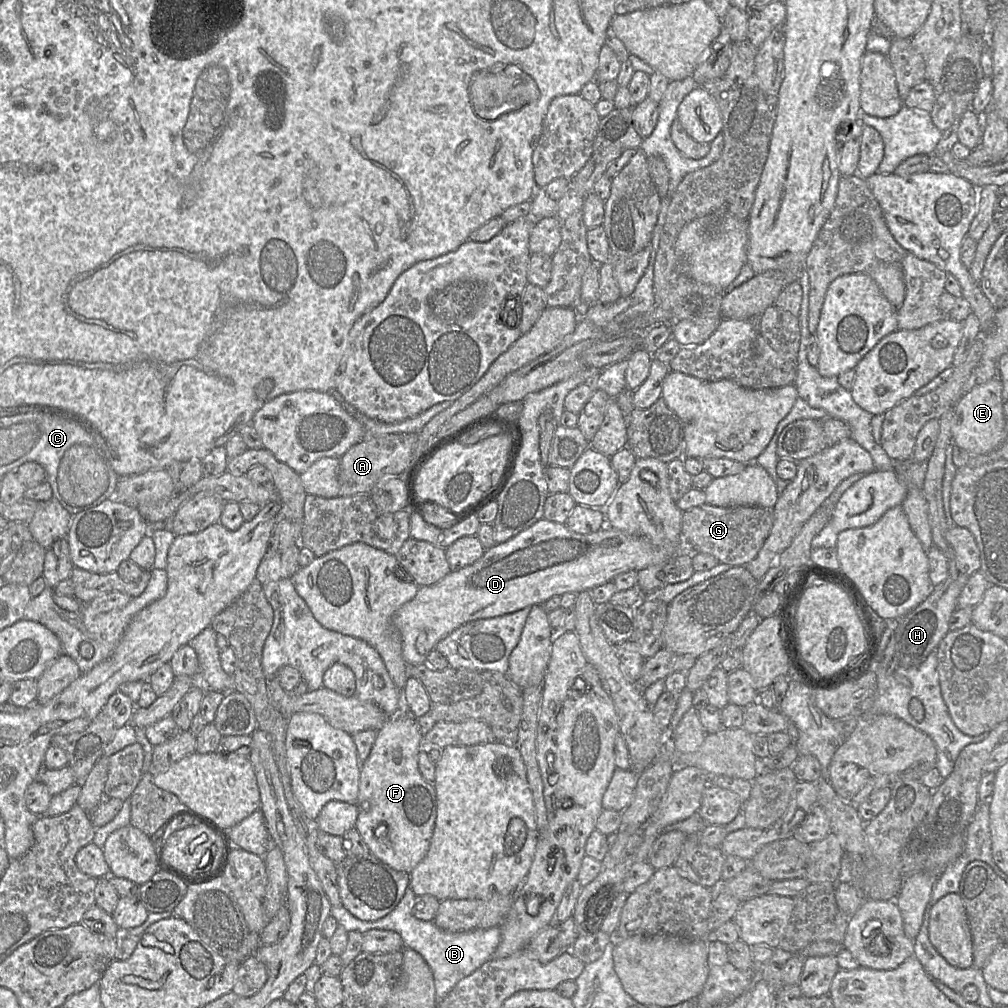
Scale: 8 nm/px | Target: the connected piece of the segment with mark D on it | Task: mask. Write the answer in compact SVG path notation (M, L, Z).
M542 518L508 541L486 549L475 563L450 572L434 585L419 587L416 596L402 605L392 617L392 624L401 638L403 659L409 666L424 664L428 654L439 641L467 622L502 616L533 605L542 605L556 595L591 591L600 585L613 582L619 574L631 570L639 571L653 565L653 557L654 546L647 538L630 535L614 528L579 534L565 524Z

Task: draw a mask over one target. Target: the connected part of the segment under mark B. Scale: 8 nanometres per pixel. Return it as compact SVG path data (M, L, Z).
M408 887L397 906L386 916L376 921L364 921L353 916L343 905L332 906L332 915L338 925L343 926L347 932L358 931L364 933L371 929L392 930L397 932L404 942L405 948L411 948L419 953L432 970L437 1001L442 1000L463 978L472 974L485 962L492 959L501 939L499 927L478 929L472 931L450 933L438 928L433 921L417 919L412 909L416 894Z

